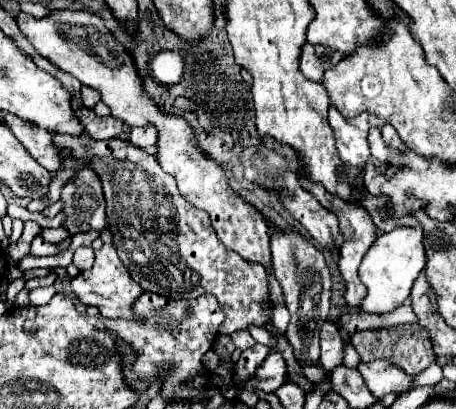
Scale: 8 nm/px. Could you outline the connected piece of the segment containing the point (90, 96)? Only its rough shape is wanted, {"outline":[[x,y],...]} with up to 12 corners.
{"outline":[[82,87],[84,107],[92,107],[102,99],[96,89]]}

